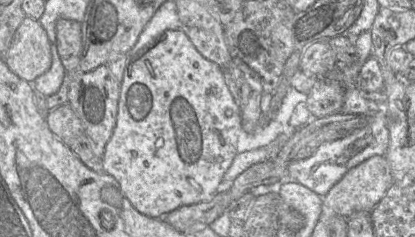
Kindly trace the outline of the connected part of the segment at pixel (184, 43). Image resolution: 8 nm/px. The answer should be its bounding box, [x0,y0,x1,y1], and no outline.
[102,29,241,218]

